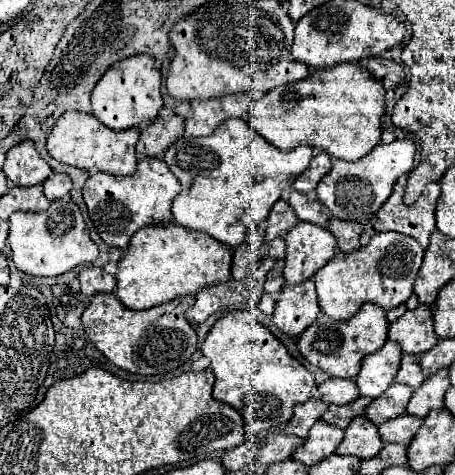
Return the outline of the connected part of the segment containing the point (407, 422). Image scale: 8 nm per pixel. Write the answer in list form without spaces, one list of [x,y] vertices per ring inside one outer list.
[[[401,414],[395,420],[389,420],[385,424],[379,426],[379,434],[385,442],[395,442],[395,444],[409,444],[413,440],[413,436],[417,434],[417,430],[421,428],[423,420],[409,416],[409,414]]]

